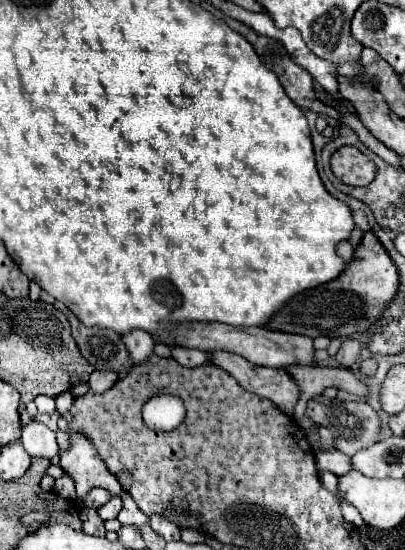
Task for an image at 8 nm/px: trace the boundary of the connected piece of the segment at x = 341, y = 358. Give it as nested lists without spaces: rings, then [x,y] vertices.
[[[347,339],[347,341],[341,345],[341,349],[337,351],[335,359],[337,359],[339,365],[351,367],[351,365],[359,359],[359,351],[361,351],[361,343],[355,341],[355,339]]]

